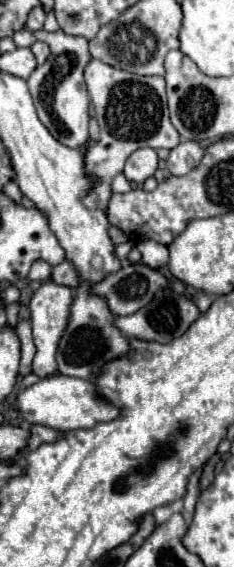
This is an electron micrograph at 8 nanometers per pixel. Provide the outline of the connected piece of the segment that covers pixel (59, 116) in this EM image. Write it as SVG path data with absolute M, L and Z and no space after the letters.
M43 32L41 34L41 40L51 46L51 56L47 58L45 66L37 66L35 68L35 72L31 74L31 78L27 80L27 84L31 88L31 96L33 96L33 102L35 102L35 108L37 108L37 116L45 124L45 128L63 146L83 148L83 146L89 144L89 94L87 94L87 88L85 88L85 80L83 80L83 70L85 70L85 66L91 60L91 54L87 50L89 48L89 42L85 38L77 38L77 50L75 50L73 38L71 38L71 42L63 42L63 40L57 40L55 38L57 34L61 34L61 32L55 32L55 34Z

